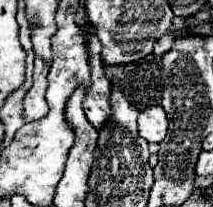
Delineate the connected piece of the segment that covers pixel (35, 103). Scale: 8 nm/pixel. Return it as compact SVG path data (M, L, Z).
M41 58L34 60L32 89L24 97L24 119L42 119L49 111L45 93L48 87L47 76L50 67Z

